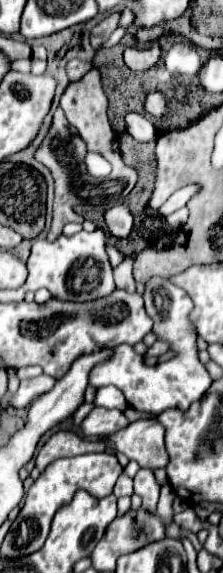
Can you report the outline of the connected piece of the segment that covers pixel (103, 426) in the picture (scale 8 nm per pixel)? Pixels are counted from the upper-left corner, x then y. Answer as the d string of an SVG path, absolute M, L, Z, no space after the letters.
M95 406L83 420L81 430L89 436L107 436L123 426L127 426L129 420L121 410L107 410L101 406Z

